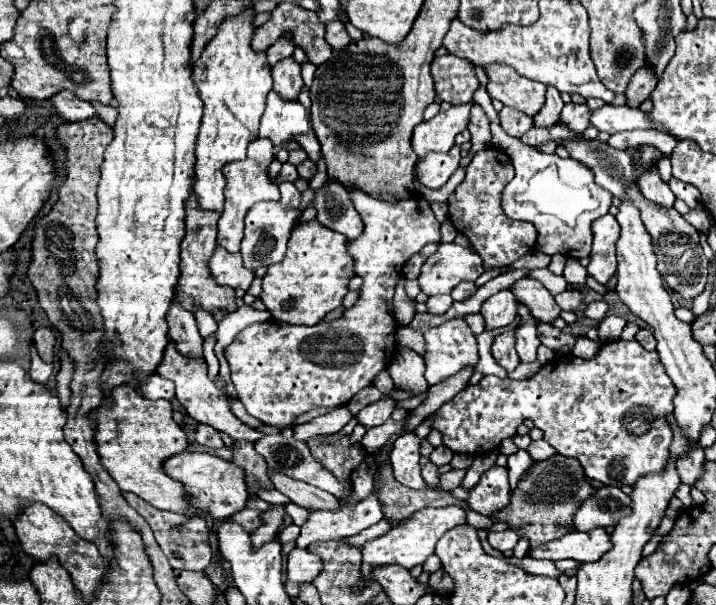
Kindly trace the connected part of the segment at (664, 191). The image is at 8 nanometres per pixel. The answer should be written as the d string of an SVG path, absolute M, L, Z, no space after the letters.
M655 168L655 172L647 172L647 176L643 176L643 180L639 180L639 190L641 194L649 200L655 202L659 206L671 208L675 202L675 194L671 192L671 188L659 178L659 170Z

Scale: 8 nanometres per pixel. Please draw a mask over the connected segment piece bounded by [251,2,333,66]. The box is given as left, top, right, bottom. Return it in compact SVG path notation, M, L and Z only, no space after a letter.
M281 2L281 4L271 12L269 20L255 30L255 34L253 34L253 38L251 38L251 48L253 48L255 52L265 52L269 46L273 46L279 38L283 38L285 35L291 38L295 46L299 46L299 48L305 50L307 60L309 60L311 64L315 64L315 66L325 64L325 62L331 58L331 54L333 54L333 48L331 48L325 40L325 26L323 26L323 22L319 20L319 16L315 16L315 12L313 11L301 8L301 6L295 4L295 2Z

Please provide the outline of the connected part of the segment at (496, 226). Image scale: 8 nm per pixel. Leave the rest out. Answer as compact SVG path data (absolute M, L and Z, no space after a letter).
M491 146L483 152L477 152L465 172L465 180L447 200L449 220L457 232L469 238L471 248L483 258L483 268L501 268L531 252L535 246L535 228L531 228L527 222L507 218L501 210L501 192L513 176L513 164L509 164L509 158Z

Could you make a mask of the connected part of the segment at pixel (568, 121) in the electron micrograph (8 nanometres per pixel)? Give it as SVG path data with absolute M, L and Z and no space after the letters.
M565 104L565 108L561 110L561 116L559 116L559 122L563 126L567 126L571 132L585 132L587 128L587 118L589 118L591 110L587 108L587 104Z

